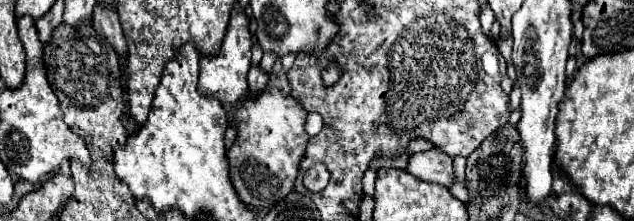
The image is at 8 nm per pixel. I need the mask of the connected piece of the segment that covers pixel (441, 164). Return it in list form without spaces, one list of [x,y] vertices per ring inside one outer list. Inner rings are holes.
[[[430,149],[430,151],[410,155],[406,171],[412,173],[414,177],[422,179],[422,181],[440,183],[444,187],[450,187],[454,181],[452,159],[446,157],[446,153],[442,153],[438,149]]]

